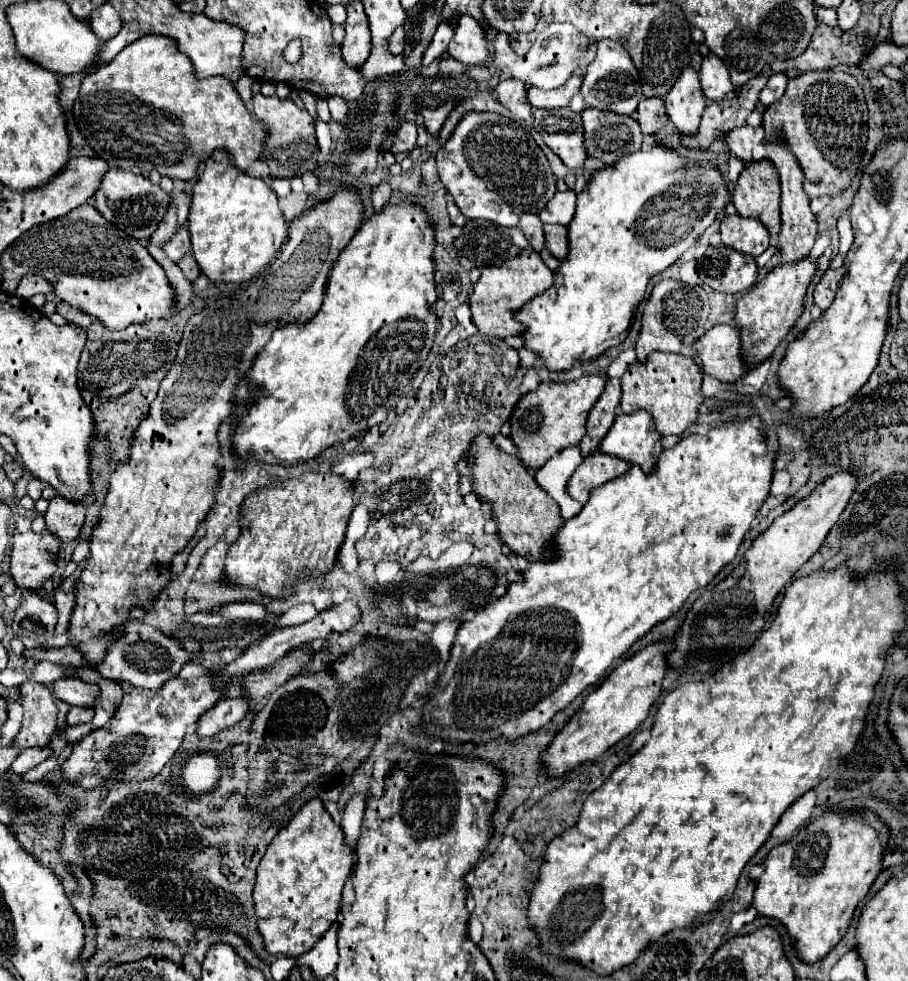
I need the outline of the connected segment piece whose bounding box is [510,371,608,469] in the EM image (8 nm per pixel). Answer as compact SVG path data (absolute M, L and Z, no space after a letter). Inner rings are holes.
M604 371L582 375L574 381L560 381L560 383L540 383L536 391L526 393L518 405L514 407L510 419L510 437L518 447L518 457L528 469L542 467L556 451L566 449L570 445L578 445L584 437L584 421L598 401L600 393L604 391L608 375Z

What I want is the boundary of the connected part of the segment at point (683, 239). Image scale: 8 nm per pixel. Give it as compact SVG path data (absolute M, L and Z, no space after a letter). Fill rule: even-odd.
M654 143L648 151L636 151L636 153L630 153L626 155L624 159L618 159L614 165L608 165L600 171L596 171L592 175L592 179L588 181L588 185L584 187L584 191L578 195L578 203L576 203L576 213L574 213L574 219L572 223L568 225L568 241L570 241L570 253L566 257L564 263L560 263L558 267L558 273L554 275L554 285L540 297L528 301L524 305L524 309L520 309L516 313L516 319L526 327L524 331L524 339L526 339L526 347L532 349L534 353L538 353L544 361L544 367L548 367L550 371L566 371L570 369L576 361L582 361L582 359L596 359L600 357L606 349L610 347L616 347L620 345L630 327L632 327L632 321L634 321L634 315L636 315L636 309L638 305L644 301L644 293L646 293L646 285L648 281L662 273L664 269L668 269L670 265L674 265L680 255L690 249L692 245L696 245L698 237L718 219L718 213L730 203L730 189L728 189L728 181L724 177L724 173L718 169L718 165L714 161L688 161L684 157L680 157L674 149L662 145L662 143Z

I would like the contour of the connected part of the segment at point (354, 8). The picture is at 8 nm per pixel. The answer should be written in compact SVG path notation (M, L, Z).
M352 1L346 5L346 37L342 43L342 57L348 65L360 67L370 55L370 33L368 33L368 17L364 17L362 1Z

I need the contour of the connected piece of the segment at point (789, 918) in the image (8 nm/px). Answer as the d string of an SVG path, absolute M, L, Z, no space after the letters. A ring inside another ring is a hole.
M830 809L818 819L810 821L806 827L800 827L798 835L794 835L790 841L774 847L768 853L764 861L766 871L758 879L758 887L754 891L752 903L760 915L778 917L786 925L802 961L806 963L820 961L846 935L858 903L868 895L872 883L880 875L882 857L888 847L888 839L890 839L890 829L874 811L870 809L864 809L860 813L850 811L844 813L840 819L840 813Z

